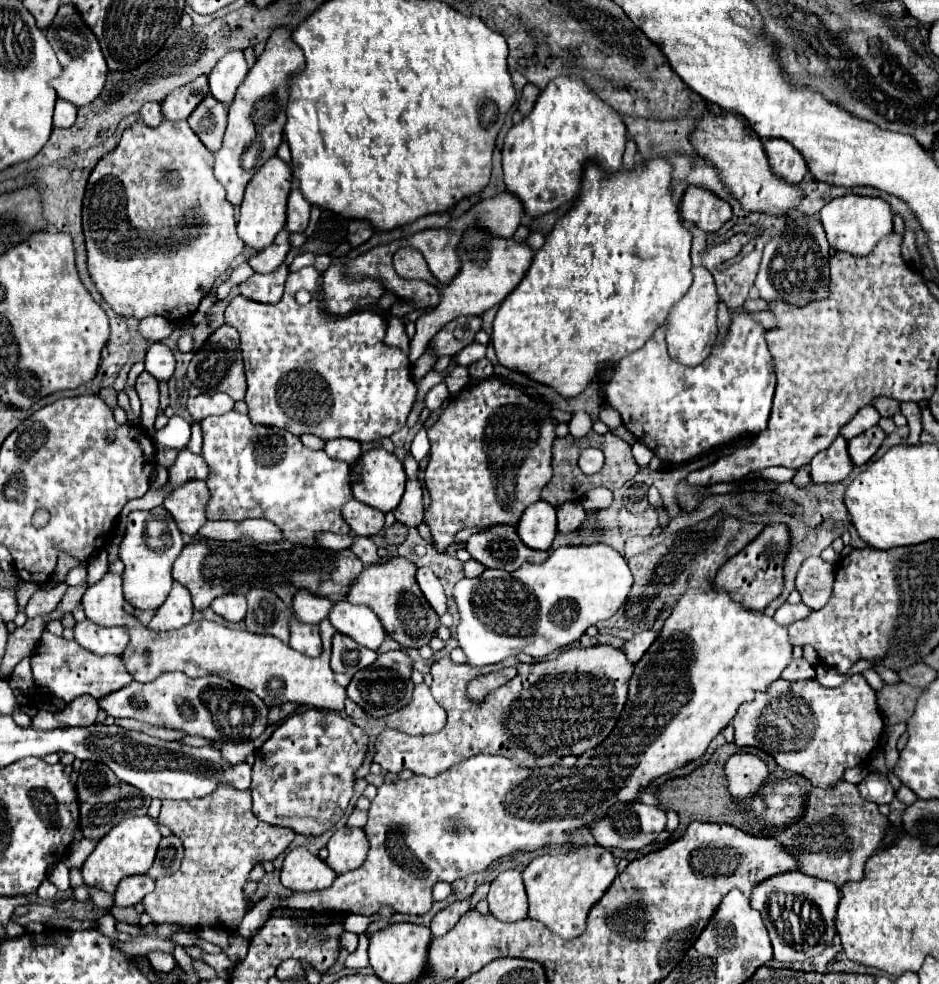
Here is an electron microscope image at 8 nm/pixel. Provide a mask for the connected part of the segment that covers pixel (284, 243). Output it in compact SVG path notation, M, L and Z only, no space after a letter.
M282 230L268 248L260 250L254 258L250 258L248 264L252 266L252 270L266 274L266 272L272 272L274 268L278 268L290 250L288 238L290 238L290 234L286 230Z

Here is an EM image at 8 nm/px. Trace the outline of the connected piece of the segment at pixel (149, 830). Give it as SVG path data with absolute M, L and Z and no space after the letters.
M134 816L134 818L122 820L98 842L96 850L84 862L84 866L82 866L84 884L114 894L116 886L122 878L146 874L150 870L158 844L160 844L160 838L162 838L162 834L156 828L156 820L152 820L150 816Z

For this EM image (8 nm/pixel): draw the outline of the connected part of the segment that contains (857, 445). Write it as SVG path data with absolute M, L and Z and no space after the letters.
M872 426L872 428L868 428L864 434L852 438L852 440L848 442L848 452L850 452L852 462L854 462L856 466L866 464L866 462L876 454L876 450L880 448L884 436L886 436L886 434L882 432L880 426Z

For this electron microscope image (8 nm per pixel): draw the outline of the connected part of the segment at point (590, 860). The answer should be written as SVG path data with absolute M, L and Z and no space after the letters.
M578 846L568 854L544 854L534 858L522 872L528 892L528 916L546 924L554 934L564 940L576 938L586 930L590 908L604 896L608 886L618 876L614 856L602 846Z

